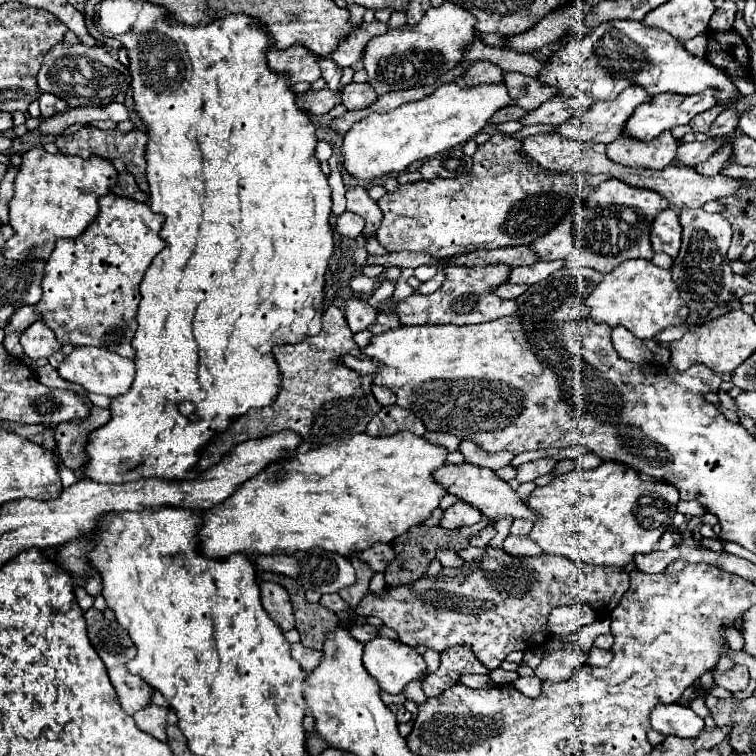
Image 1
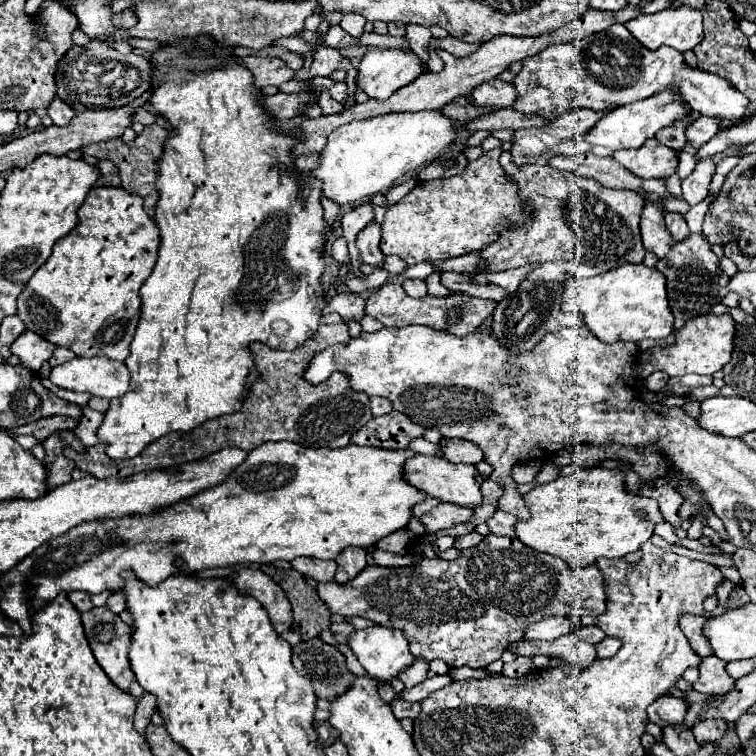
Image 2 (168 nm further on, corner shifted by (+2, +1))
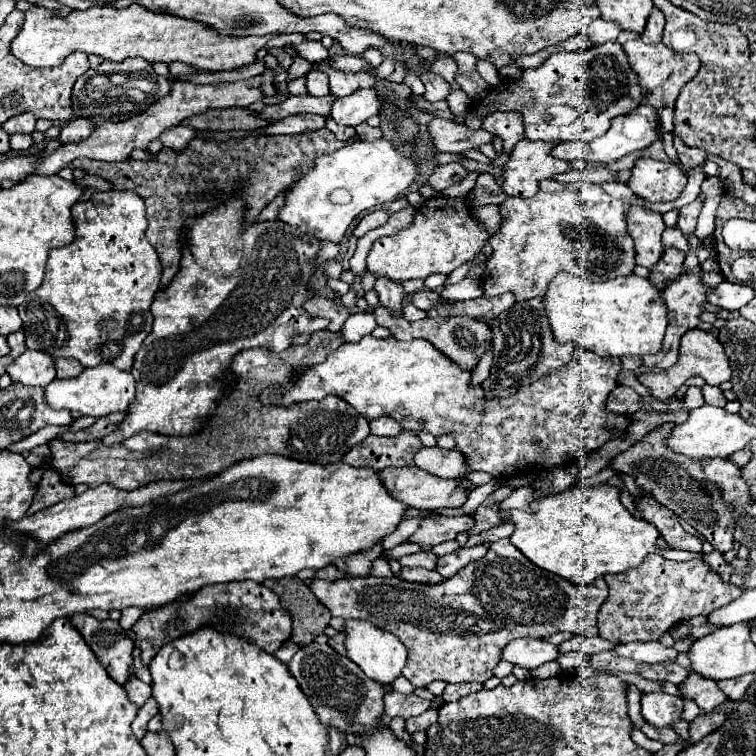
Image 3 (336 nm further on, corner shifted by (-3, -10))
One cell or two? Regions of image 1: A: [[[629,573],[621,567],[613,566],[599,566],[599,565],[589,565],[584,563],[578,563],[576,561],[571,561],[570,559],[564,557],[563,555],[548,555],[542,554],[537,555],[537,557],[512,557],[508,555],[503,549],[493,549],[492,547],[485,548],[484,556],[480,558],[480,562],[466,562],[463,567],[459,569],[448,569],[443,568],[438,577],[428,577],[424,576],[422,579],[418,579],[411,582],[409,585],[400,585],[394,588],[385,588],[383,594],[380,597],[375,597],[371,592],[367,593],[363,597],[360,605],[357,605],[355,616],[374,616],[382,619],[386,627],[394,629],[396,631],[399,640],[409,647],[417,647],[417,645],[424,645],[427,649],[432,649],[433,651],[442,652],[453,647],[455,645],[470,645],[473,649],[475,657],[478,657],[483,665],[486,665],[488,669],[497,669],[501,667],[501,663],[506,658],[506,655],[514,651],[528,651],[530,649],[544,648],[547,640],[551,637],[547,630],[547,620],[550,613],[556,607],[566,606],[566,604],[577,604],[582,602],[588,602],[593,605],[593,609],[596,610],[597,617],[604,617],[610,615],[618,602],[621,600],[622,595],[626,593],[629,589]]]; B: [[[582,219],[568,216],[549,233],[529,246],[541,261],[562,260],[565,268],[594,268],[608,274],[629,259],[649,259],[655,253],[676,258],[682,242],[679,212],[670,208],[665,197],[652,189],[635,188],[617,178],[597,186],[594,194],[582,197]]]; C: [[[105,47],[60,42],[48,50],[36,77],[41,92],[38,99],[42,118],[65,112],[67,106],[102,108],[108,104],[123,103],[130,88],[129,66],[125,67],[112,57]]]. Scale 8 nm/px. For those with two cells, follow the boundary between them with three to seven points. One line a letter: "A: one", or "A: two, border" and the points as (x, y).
A: one
B: two, border (669, 208), (664, 208), (651, 222), (648, 233), (651, 247), (655, 252)
C: two, border (41, 92), (50, 92), (53, 95), (59, 96), (67, 105)

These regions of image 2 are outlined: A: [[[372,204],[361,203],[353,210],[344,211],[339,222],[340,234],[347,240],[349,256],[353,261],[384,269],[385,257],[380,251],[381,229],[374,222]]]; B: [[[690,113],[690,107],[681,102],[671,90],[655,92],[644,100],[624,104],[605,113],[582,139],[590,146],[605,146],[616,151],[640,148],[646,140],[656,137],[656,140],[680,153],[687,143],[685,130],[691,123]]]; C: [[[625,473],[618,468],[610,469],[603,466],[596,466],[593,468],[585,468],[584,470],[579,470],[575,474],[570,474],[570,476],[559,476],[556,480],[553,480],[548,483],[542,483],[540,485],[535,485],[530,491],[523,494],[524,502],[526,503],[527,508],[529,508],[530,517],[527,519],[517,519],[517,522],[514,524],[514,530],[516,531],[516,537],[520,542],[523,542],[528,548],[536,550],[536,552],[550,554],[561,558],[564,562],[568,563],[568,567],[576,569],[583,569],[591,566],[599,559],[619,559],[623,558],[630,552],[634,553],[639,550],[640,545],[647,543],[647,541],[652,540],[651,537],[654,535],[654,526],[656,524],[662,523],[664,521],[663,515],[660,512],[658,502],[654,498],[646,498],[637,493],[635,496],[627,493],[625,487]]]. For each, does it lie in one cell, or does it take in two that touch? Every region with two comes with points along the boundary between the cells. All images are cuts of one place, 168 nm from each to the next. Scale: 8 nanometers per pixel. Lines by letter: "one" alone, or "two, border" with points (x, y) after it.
A: two, border (373, 221), (368, 223), (357, 234), (355, 239), (359, 259)
B: two, border (689, 114), (685, 114), (673, 124), (664, 127), (655, 136)
C: one

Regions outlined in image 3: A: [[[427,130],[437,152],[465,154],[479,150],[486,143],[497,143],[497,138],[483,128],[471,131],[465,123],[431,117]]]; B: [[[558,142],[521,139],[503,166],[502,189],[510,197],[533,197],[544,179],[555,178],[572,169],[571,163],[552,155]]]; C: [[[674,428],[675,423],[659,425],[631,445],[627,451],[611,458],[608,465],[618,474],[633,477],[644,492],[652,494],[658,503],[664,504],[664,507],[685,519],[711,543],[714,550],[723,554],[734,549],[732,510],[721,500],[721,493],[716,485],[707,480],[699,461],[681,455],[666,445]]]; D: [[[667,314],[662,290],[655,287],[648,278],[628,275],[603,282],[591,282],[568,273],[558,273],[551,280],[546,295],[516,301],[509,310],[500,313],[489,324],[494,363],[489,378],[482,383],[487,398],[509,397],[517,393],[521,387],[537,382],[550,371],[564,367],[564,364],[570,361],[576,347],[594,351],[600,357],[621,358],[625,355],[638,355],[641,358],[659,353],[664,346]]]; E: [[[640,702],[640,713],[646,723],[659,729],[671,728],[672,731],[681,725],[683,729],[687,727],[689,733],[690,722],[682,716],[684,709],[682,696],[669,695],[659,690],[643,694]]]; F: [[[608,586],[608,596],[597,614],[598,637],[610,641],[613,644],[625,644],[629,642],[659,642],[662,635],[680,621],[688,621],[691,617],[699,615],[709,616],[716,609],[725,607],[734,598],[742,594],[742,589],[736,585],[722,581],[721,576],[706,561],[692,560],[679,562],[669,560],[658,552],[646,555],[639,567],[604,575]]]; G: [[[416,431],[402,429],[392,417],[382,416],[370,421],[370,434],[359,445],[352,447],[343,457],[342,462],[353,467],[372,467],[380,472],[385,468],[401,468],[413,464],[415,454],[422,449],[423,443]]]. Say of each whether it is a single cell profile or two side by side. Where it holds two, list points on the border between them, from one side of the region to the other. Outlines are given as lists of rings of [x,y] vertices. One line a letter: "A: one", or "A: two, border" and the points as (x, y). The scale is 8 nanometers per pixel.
A: one
B: one
C: one
D: two, border (543, 297), (549, 328), (554, 337), (559, 342), (571, 341), (576, 346)
E: one
F: one
G: two, border (402, 429), (391, 436), (370, 434)

